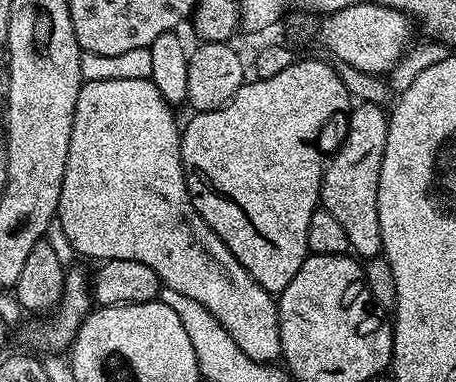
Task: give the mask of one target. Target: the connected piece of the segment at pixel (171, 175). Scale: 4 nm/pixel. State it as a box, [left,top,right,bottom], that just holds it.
[57,79,281,363]

